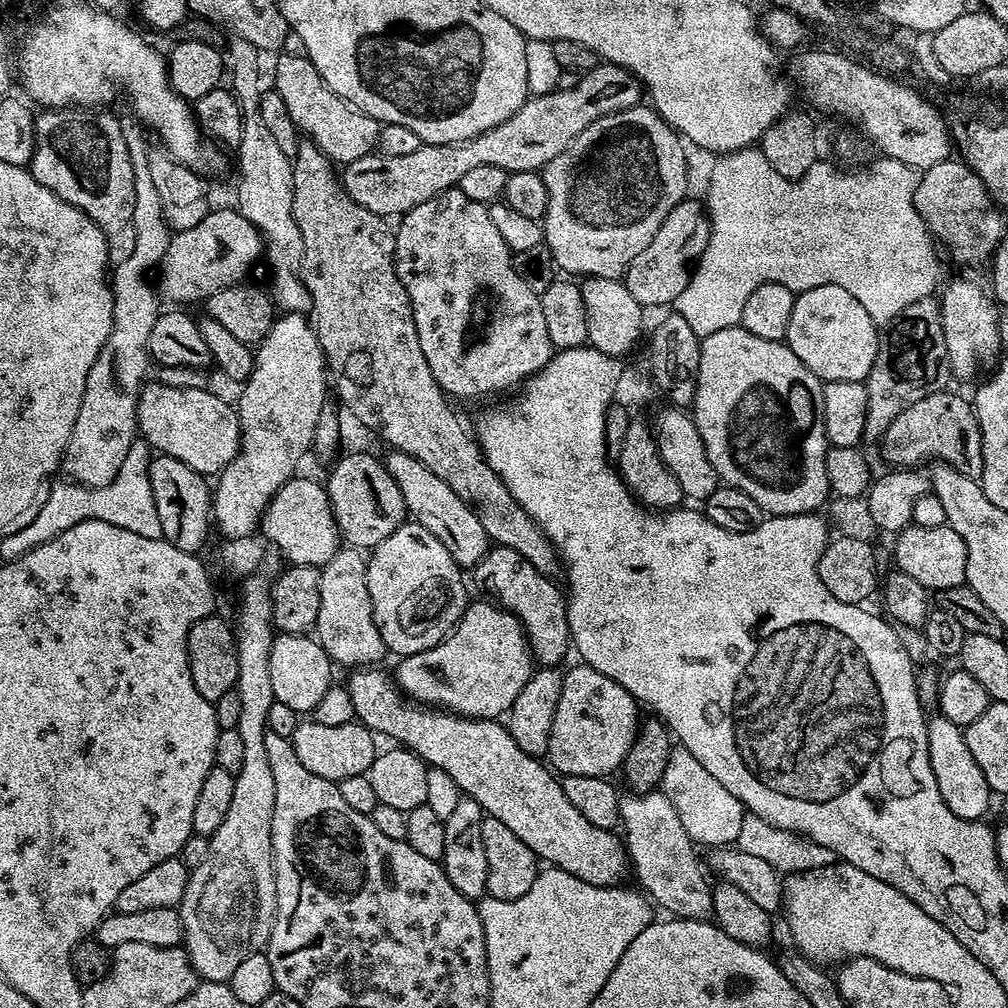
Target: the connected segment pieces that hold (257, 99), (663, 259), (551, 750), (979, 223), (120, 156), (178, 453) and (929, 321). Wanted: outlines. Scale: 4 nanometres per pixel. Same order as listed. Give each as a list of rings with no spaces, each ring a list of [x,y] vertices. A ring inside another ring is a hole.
[[[233,35],[228,52],[223,53],[227,79],[232,79],[230,91],[242,110],[242,138],[234,149],[240,163],[240,181],[235,181],[236,208],[264,237],[263,255],[268,256],[268,268],[272,271],[271,295],[277,309],[284,312],[311,313],[312,299],[300,276],[302,262],[302,230],[294,222],[294,167],[293,157],[282,154],[271,131],[262,119],[262,94],[266,91],[264,72],[260,69],[262,53],[241,36]]]
[[[685,198],[666,214],[662,226],[658,226],[658,234],[646,250],[642,250],[634,257],[634,262],[624,271],[623,281],[630,294],[638,298],[638,302],[645,309],[660,308],[663,304],[675,305],[678,294],[686,290],[692,277],[692,270],[696,261],[706,250],[706,242],[710,242],[712,223],[708,220],[708,209],[693,198]]]
[[[589,664],[577,665],[564,672],[562,698],[558,698],[558,710],[554,710],[546,760],[561,777],[570,774],[611,777],[612,772],[623,769],[626,754],[630,754],[630,746],[642,723],[641,709],[638,701],[618,686],[618,682],[606,678],[606,674],[598,674]]]
[[[949,158],[923,169],[914,190],[914,206],[922,222],[926,222],[933,237],[942,245],[946,256],[948,251],[949,258],[964,268],[980,268],[983,264],[985,267],[998,245],[1006,239],[1005,213],[986,190],[982,178],[978,178],[963,159]]]
[[[50,108],[41,111],[36,116],[36,149],[32,155],[30,171],[38,182],[42,182],[42,186],[46,186],[46,190],[58,194],[58,198],[85,212],[100,227],[108,243],[109,261],[113,265],[130,258],[135,244],[132,221],[135,200],[134,168],[115,115],[111,116],[108,110],[90,108]]]
[[[159,382],[145,383],[140,389],[140,401],[136,411],[136,426],[139,435],[147,440],[157,453],[178,458],[186,462],[190,470],[205,478],[215,477],[238,454],[240,449],[240,418],[235,407],[232,408],[220,396],[202,388],[175,388]]]
[[[932,298],[910,302],[910,306],[906,306],[906,310],[902,310],[902,314],[898,314],[883,329],[878,354],[874,358],[874,366],[870,366],[870,374],[864,384],[864,389],[868,395],[864,440],[868,442],[870,440],[879,441],[890,421],[898,418],[898,414],[902,414],[902,410],[906,410],[906,406],[914,406],[914,402],[922,402],[922,398],[926,398],[931,392],[941,391],[942,384],[936,380],[949,379],[949,376],[939,303]]]

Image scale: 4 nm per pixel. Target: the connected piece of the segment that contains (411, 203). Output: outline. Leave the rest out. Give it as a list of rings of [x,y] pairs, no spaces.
[[[600,62],[581,75],[578,86],[532,96],[506,122],[470,140],[457,144],[421,143],[414,154],[369,154],[343,165],[342,183],[358,206],[366,206],[366,210],[385,218],[399,218],[447,188],[457,187],[460,179],[477,166],[502,166],[509,174],[543,170],[586,126],[598,122],[598,118],[637,107],[640,96],[642,100],[642,85],[633,72]]]

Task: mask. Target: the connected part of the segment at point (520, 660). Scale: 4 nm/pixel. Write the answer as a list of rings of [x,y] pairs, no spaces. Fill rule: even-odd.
[[[473,599],[469,603],[461,614],[460,621],[442,643],[413,656],[405,656],[399,661],[394,679],[407,699],[474,720],[494,720],[508,713],[514,698],[518,698],[518,690],[526,686],[533,674],[534,657],[520,619],[495,602],[479,599]]]

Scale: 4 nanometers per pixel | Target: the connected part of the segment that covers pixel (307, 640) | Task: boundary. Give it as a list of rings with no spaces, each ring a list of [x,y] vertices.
[[[280,634],[270,646],[270,686],[274,690],[277,704],[290,706],[290,710],[301,714],[311,714],[322,702],[328,687],[334,683],[332,676],[334,661],[328,657],[319,640],[305,634]]]

